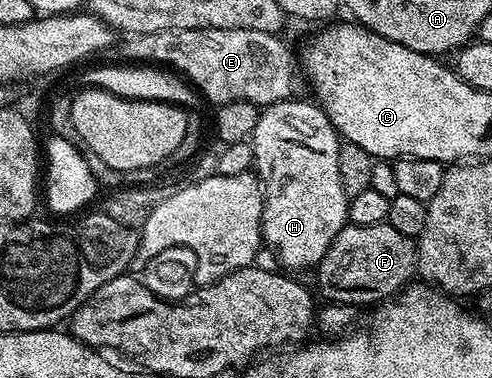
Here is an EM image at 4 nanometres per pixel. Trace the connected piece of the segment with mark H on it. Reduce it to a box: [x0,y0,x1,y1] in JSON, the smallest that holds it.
[251,100,349,272]

